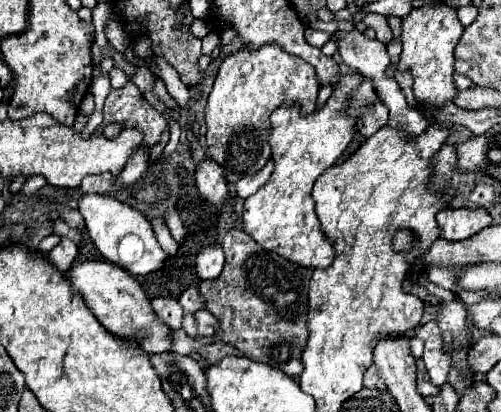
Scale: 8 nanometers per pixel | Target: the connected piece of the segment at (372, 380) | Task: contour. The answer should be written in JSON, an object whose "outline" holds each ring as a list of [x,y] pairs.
{"outline":[[[374,366],[364,374],[364,386],[366,386],[366,388],[378,388],[380,392],[384,392],[384,390],[386,390],[386,386],[384,386],[384,384],[382,384],[382,380],[378,378],[378,372],[376,372],[376,368],[374,368]]]}

